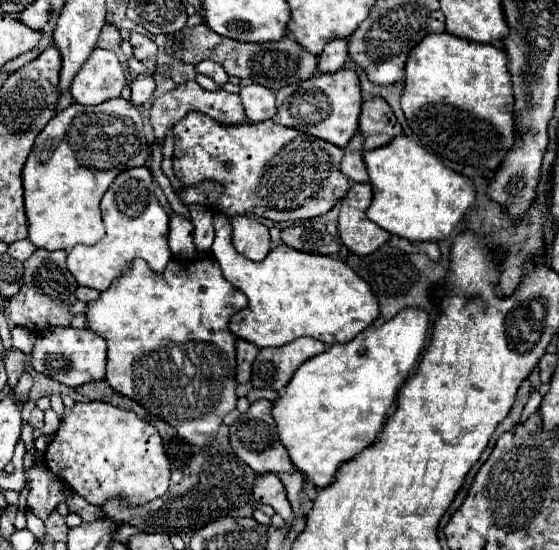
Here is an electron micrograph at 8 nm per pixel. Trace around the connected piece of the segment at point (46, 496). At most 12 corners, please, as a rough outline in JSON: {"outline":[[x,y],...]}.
{"outline":[[45,464],[31,466],[27,506],[47,520],[65,500],[61,480]]}

